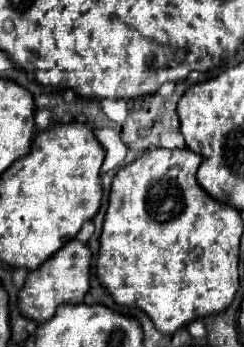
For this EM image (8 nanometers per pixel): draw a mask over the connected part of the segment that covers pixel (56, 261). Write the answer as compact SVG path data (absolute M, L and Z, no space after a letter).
M71 239L71 243L61 247L55 255L51 255L51 259L47 259L47 263L43 263L41 271L39 267L35 271L29 271L19 293L21 313L37 323L45 323L47 319L51 319L51 315L55 315L61 303L83 303L91 281L91 259L91 249L85 243Z

